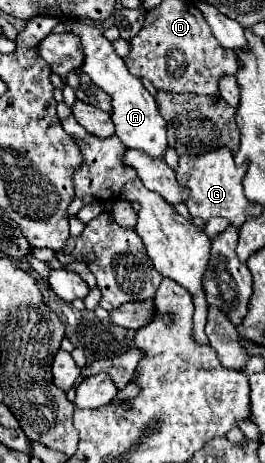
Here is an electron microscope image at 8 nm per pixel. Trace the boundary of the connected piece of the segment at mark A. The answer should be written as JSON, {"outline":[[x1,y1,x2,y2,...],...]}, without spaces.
{"outline":[[69,19,67,27,73,35,77,35,81,39,81,49,85,55,81,69,93,79,93,83,97,87,101,87,113,99,111,119,115,123,115,135,121,139,121,143,125,147,141,149,151,157,163,157,165,149,167,149,167,123,159,115,153,95,143,87,143,83,135,75,131,75,127,71,123,59,115,53,113,45,103,37,103,33,95,25,77,21,77,19,73,19,73,21]]}

